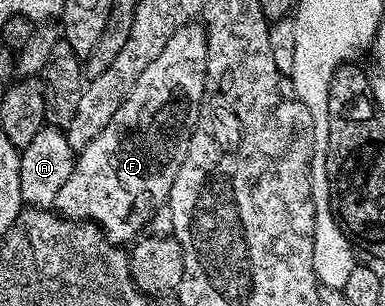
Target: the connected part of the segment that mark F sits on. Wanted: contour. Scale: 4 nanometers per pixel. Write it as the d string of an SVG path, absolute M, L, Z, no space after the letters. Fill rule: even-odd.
M199 22L187 23L172 34L162 53L142 69L138 81L134 81L114 117L110 117L106 129L102 129L102 133L98 133L98 137L77 154L70 181L62 185L54 204L59 214L66 219L95 223L117 245L131 244L145 230L153 212L167 204L174 177L178 177L178 169L186 157L190 137L200 116L200 102L204 99L207 56L208 32Z

